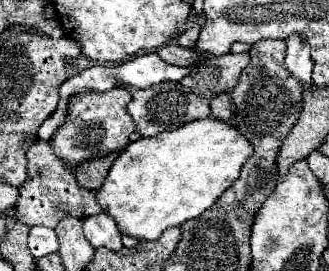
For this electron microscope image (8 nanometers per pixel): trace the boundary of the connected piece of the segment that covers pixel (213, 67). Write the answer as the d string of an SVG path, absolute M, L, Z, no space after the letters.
M227 53L221 57L213 57L203 61L195 69L191 69L191 73L185 79L181 79L181 85L191 93L199 95L201 99L209 101L215 95L233 91L241 71L247 65L249 65L247 53L241 53L241 55Z

